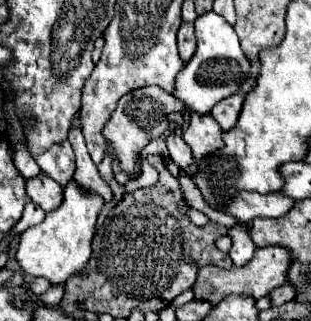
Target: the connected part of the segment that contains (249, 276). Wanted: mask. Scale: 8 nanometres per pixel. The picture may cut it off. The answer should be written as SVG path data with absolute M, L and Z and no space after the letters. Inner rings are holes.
M263 247L263 249L255 251L253 259L245 267L233 267L233 269L225 271L215 265L207 265L207 267L201 267L197 273L197 281L193 285L193 295L195 295L195 299L209 301L211 305L217 305L227 295L247 295L253 299L261 299L285 283L289 263L291 263L291 255L287 249Z

